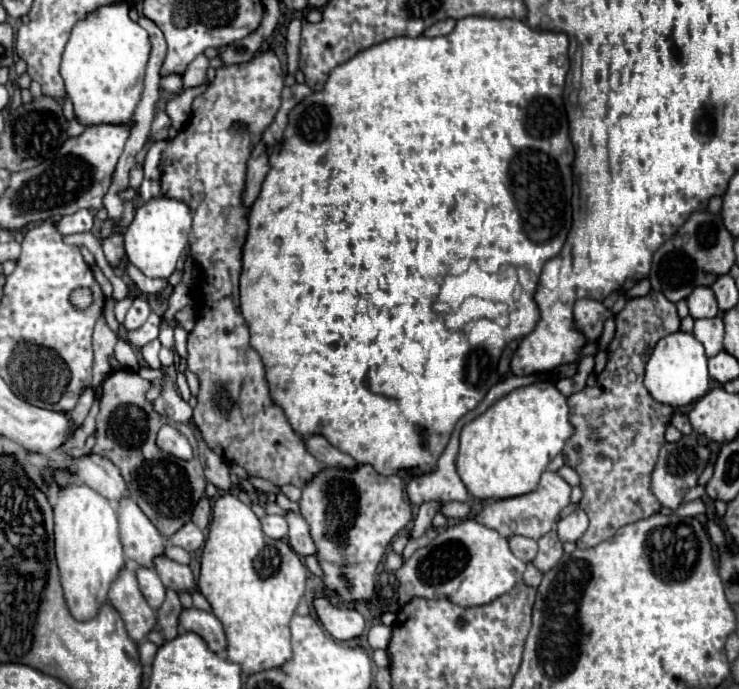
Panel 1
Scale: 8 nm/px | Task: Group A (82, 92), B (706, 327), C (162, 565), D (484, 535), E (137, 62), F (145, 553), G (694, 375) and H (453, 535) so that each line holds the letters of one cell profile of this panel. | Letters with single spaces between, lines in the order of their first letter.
A E
B
C
D H
F
G

